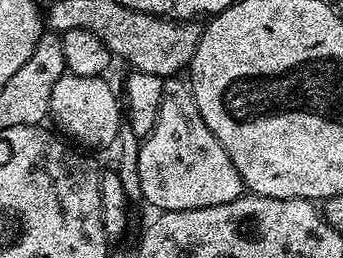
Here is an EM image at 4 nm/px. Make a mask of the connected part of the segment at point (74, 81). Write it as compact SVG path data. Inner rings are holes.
M66 72L60 79L56 79L56 87L52 87L50 104L52 121L59 125L57 128L71 142L79 141L79 143L74 142L79 146L91 145L95 151L113 144L117 132L124 124L124 109L120 104L119 94L118 97L114 94L113 87L106 80L105 76L81 77Z

